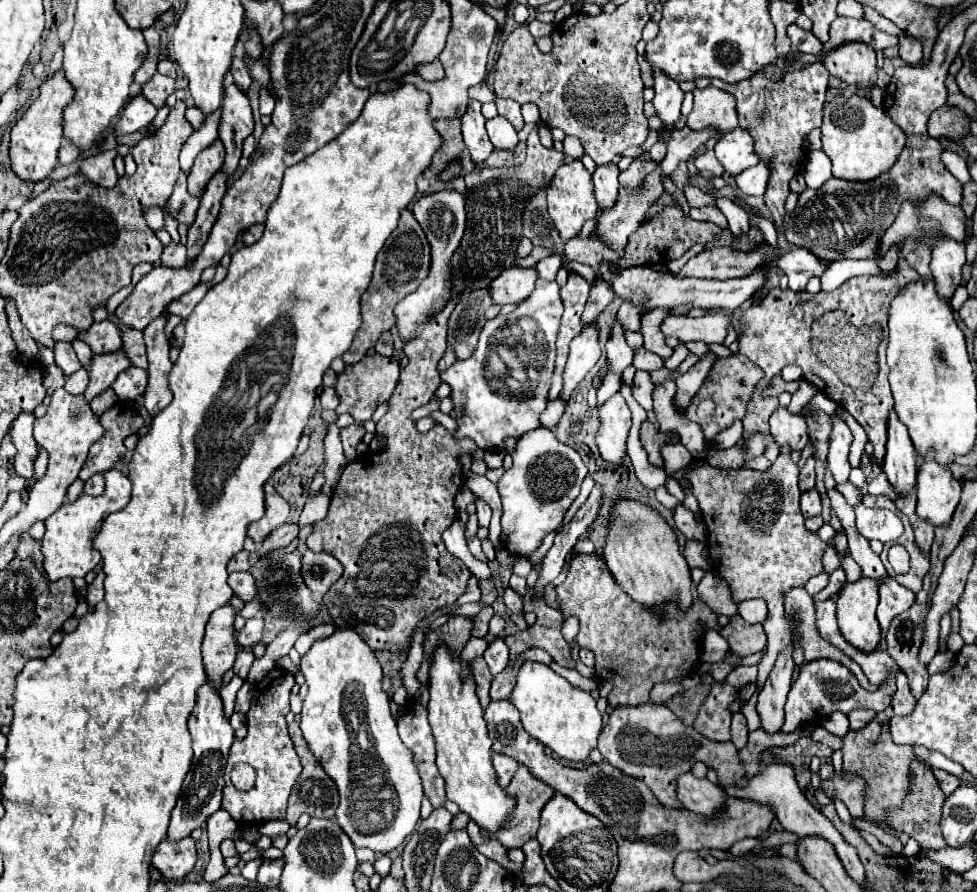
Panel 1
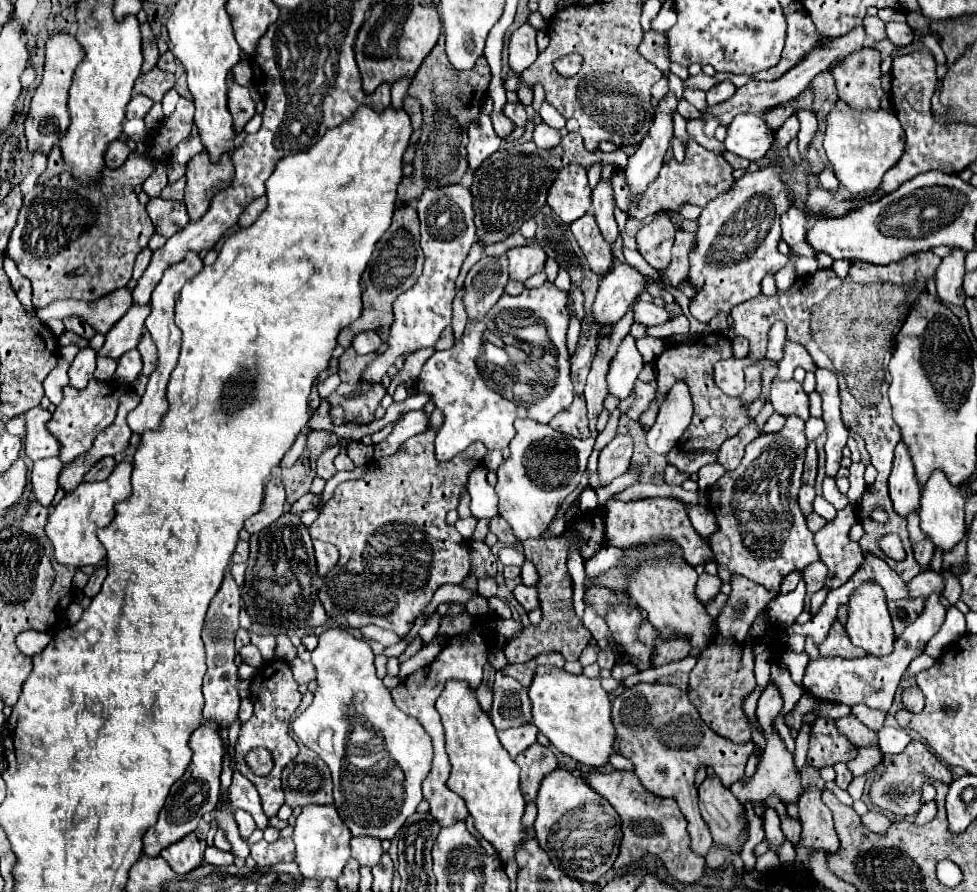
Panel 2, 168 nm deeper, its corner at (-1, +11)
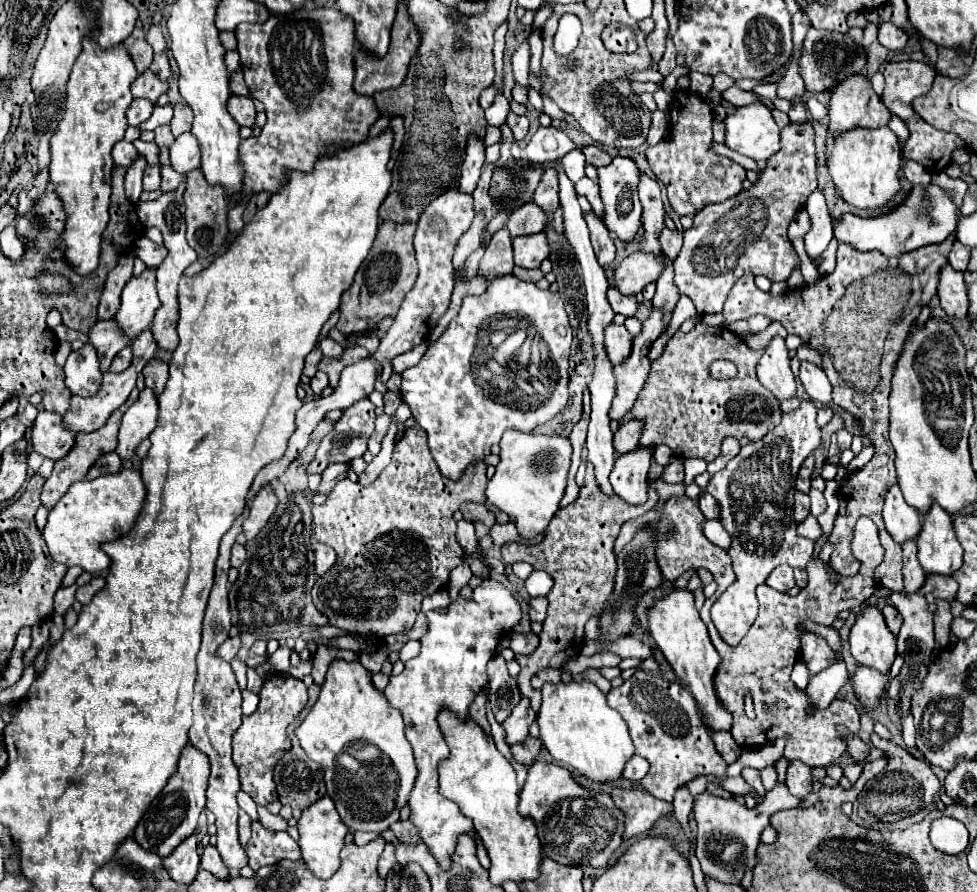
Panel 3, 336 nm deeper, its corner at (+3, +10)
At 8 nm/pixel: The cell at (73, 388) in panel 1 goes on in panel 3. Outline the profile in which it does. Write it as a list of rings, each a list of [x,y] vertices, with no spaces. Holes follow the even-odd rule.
[[[84,344],[80,350],[72,352],[64,364],[66,386],[72,394],[92,396],[100,386],[100,368],[96,358],[96,348],[92,344]]]

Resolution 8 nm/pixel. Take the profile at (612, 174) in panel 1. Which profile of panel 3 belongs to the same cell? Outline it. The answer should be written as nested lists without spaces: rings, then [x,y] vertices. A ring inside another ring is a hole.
[[[584,212],[584,220],[588,224],[592,246],[594,246],[594,252],[596,252],[600,266],[610,266],[614,256],[616,256],[616,248],[612,244],[608,228],[604,226],[604,222],[594,212]]]

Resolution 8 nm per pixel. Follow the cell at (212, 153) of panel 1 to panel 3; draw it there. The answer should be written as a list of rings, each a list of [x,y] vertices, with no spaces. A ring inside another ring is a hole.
[[[190,170],[186,174],[186,192],[184,192],[184,220],[186,220],[186,240],[188,244],[198,252],[200,258],[214,258],[220,254],[220,248],[228,236],[228,226],[226,226],[226,214],[228,214],[228,200],[226,192],[220,184],[212,186],[206,182],[200,170]]]

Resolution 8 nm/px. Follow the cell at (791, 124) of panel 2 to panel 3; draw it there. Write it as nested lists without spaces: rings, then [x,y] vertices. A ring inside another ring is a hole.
[[[796,98],[792,104],[794,104],[794,106],[792,106],[792,110],[788,112],[790,122],[796,122],[796,124],[806,122],[806,120],[808,120],[808,114],[806,114],[806,108],[804,108],[804,104],[800,102],[800,98]]]

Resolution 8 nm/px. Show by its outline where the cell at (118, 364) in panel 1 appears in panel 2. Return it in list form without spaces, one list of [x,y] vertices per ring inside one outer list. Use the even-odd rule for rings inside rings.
[[[132,303],[128,313],[120,321],[116,321],[116,325],[106,333],[106,343],[102,345],[98,355],[108,355],[118,359],[122,353],[134,349],[146,331],[144,321],[148,313],[150,313],[150,303],[148,305]]]

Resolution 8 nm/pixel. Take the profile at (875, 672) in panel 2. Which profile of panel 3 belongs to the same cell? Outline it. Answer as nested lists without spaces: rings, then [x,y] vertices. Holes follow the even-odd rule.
[[[856,666],[856,670],[848,676],[848,684],[854,688],[854,694],[866,712],[874,712],[880,706],[888,680],[890,672],[882,674],[878,670],[868,670],[866,666]]]

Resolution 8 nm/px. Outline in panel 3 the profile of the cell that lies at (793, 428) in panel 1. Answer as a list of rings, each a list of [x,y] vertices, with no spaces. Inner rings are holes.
[[[774,338],[770,342],[770,346],[766,348],[756,366],[756,374],[762,386],[768,388],[774,394],[774,398],[778,398],[780,402],[796,396],[796,380],[790,370],[784,338]]]

